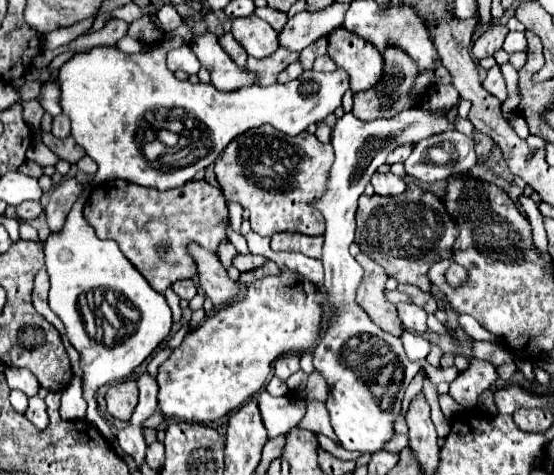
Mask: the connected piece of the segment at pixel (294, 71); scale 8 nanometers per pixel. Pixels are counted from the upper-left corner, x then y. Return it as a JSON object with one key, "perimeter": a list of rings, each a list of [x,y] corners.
{"perimeter":[[[296,61],[296,63],[292,63],[290,67],[286,67],[286,69],[284,69],[284,73],[280,73],[280,77],[278,77],[278,83],[286,83],[286,81],[292,81],[292,79],[300,77],[302,73],[304,73],[304,67],[300,67],[300,63]]]}

